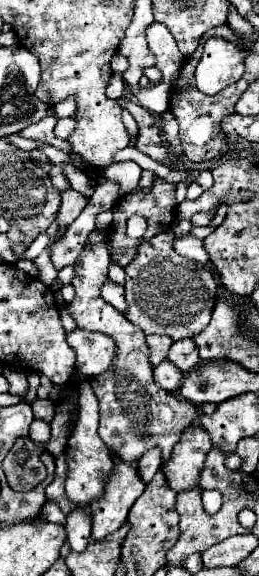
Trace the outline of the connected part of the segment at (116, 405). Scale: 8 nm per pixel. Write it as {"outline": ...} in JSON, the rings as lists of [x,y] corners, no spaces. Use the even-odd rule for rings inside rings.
{"outline":[[[106,245],[84,249],[76,261],[76,271],[72,277],[76,297],[68,305],[68,311],[76,321],[78,329],[106,333],[116,343],[116,357],[112,361],[112,367],[108,367],[108,371],[104,371],[102,375],[90,379],[92,391],[96,393],[100,403],[98,435],[124,461],[136,461],[152,447],[160,447],[162,457],[170,457],[172,447],[178,443],[182,431],[188,425],[196,423],[200,413],[188,401],[176,399],[174,395],[170,395],[154,383],[144,331],[132,325],[100,295],[100,287],[104,285],[104,279],[108,279],[108,265],[110,253]]]}

